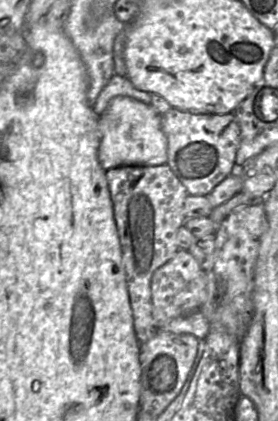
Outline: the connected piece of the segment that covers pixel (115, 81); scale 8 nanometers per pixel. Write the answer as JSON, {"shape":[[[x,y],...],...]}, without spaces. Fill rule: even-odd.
{"shape":[[[114,75],[100,92],[94,105],[93,111],[99,117],[108,108],[110,102],[116,97],[130,97],[145,104],[151,103],[151,94],[133,86],[127,77]]]}

